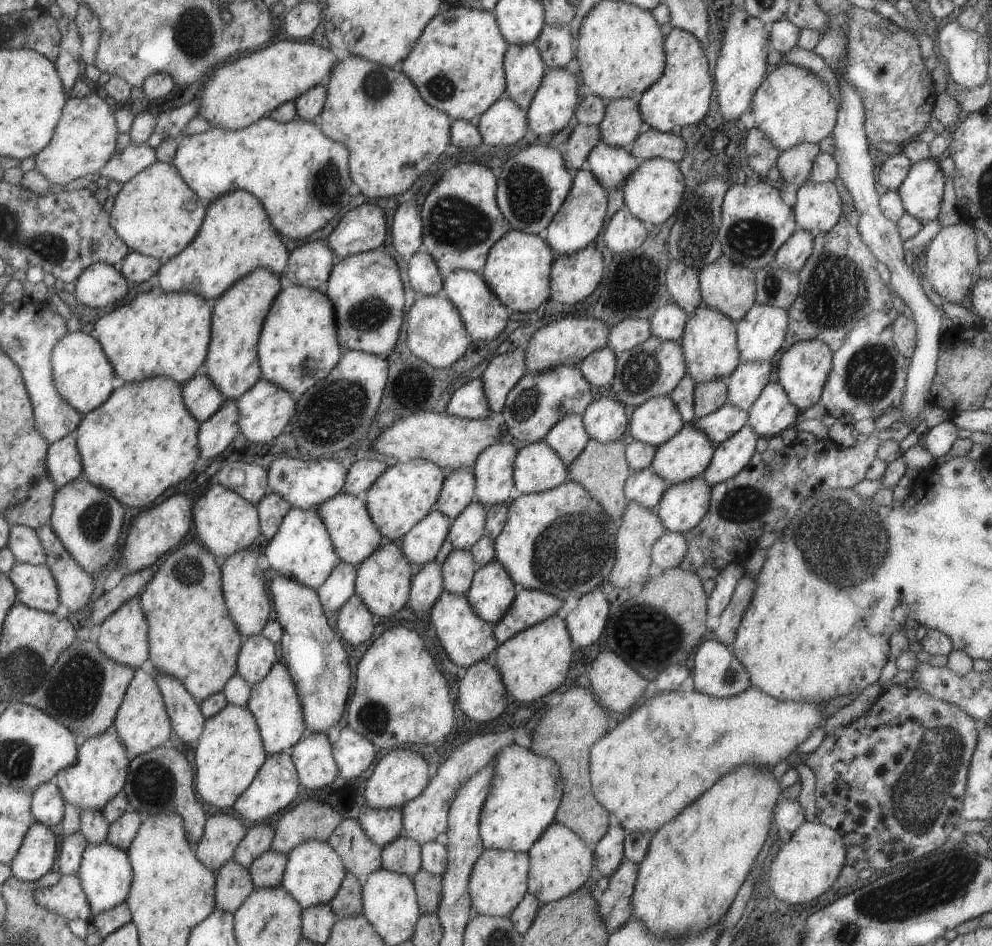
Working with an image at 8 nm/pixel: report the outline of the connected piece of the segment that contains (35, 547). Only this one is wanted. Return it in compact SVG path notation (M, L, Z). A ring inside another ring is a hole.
M12 525L8 530L7 548L13 553L16 562L43 565L46 554L40 545L36 529L23 525Z

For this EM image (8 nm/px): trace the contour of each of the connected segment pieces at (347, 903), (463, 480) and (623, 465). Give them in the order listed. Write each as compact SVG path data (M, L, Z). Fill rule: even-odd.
M345 873L342 883L329 904L337 918L362 914L362 885L356 876Z
M459 467L444 473L435 508L453 520L471 501L475 500L475 479L472 468Z
M627 438L598 443L589 439L584 449L568 464L568 478L581 486L594 498L601 508L614 519L621 519L629 500L624 495L624 482L631 472L625 460Z

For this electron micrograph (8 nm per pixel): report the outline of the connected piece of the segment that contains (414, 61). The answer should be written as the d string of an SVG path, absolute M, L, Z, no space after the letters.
M450 5L449 10L429 19L413 48L401 62L401 70L414 84L419 96L429 105L444 112L450 119L471 120L485 112L504 93L503 59L508 42L501 36L494 12L478 7Z

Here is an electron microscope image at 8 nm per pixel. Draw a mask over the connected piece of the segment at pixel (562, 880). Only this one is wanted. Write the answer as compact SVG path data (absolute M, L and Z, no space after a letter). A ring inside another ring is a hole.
M553 821L529 847L527 893L534 894L540 904L553 902L576 891L589 876L594 856L591 847L570 828Z

